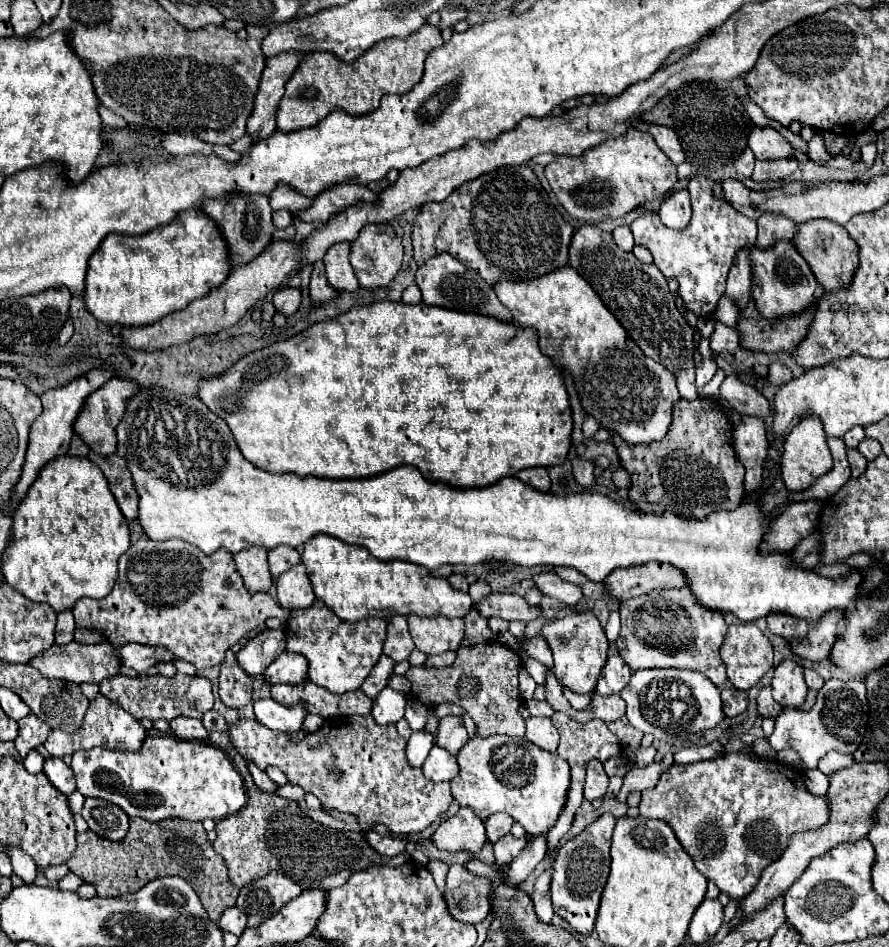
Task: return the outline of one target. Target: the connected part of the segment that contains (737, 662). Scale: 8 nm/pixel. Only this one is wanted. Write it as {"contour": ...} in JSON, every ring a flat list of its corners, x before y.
{"contour":[[730,625,720,647,728,679,738,689,754,687,772,669,772,643,754,625]]}

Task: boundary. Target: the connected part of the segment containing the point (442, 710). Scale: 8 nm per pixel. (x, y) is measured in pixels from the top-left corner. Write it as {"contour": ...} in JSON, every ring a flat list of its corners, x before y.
{"contour":[[442,703,442,705,436,705,436,707,434,707,434,713,436,713,438,719,442,719,442,717,446,717,446,715,458,715,458,717,462,717,462,715,464,715,464,709,458,707,458,705]]}

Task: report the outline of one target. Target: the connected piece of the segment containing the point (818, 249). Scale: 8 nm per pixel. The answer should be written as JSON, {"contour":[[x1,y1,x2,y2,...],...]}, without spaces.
{"contour":[[816,219,816,221,808,221,804,225,800,225,800,235,796,235,794,239,798,251,804,255,804,259,808,261,808,265,812,267,812,273,816,275,818,283,826,289,826,291,840,291,844,287,848,287,852,283,852,275,858,267,858,245,854,243,854,239,848,235,848,231,828,219]]}

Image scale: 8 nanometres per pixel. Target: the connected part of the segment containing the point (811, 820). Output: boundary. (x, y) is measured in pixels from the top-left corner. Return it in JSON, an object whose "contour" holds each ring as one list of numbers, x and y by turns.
{"contour":[[730,753,714,761,698,761,690,765,672,765,666,773,662,773,654,789,642,793,638,809,642,817,668,823,684,851,694,859,696,869,704,873,708,881,716,883,730,899,744,899,752,893,764,867,784,853,792,833,818,829,824,821,828,821,826,799,808,793,800,771,780,765,778,761,752,759,746,753]]}

